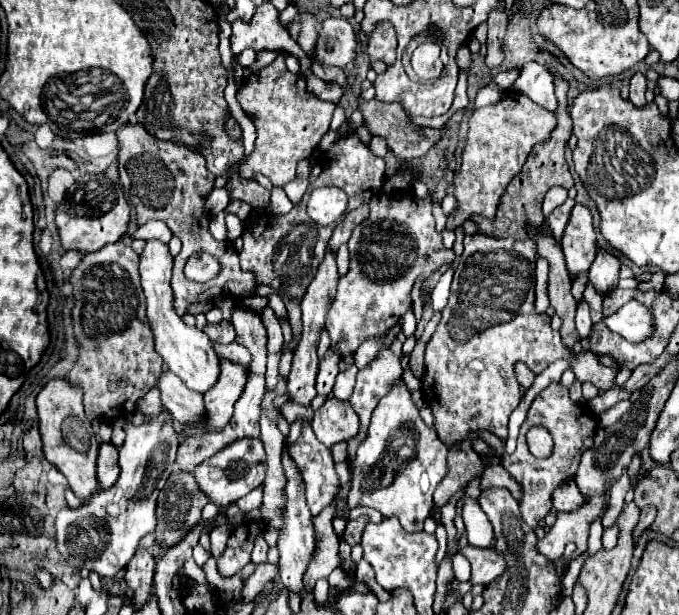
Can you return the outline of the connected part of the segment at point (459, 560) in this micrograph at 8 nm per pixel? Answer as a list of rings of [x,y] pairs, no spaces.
[[[460,552],[452,558],[452,568],[454,568],[456,580],[468,580],[470,578],[470,564]]]

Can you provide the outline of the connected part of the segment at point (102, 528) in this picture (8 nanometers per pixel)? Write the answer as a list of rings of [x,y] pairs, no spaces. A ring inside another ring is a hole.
[[[162,414],[150,418],[142,426],[124,420],[126,440],[120,448],[120,476],[112,488],[94,492],[78,508],[64,506],[56,516],[56,550],[64,554],[70,566],[114,578],[134,556],[138,540],[156,528],[156,498],[164,488],[176,460],[178,434],[172,428],[172,418]],[[82,512],[86,520],[82,520]]]

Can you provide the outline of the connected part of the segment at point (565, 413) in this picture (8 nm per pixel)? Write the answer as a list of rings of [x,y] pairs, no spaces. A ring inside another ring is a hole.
[[[550,384],[548,388],[544,388],[538,398],[532,402],[530,410],[528,410],[528,418],[520,428],[520,436],[518,436],[518,448],[512,456],[504,456],[502,458],[502,466],[516,478],[516,482],[522,486],[522,498],[518,502],[520,506],[520,514],[524,518],[524,522],[530,528],[540,526],[540,522],[548,516],[550,508],[552,508],[552,490],[564,482],[576,476],[576,466],[580,462],[580,456],[584,454],[584,450],[588,450],[588,446],[592,446],[592,434],[594,434],[596,422],[594,418],[590,418],[590,414],[586,414],[584,410],[580,410],[568,396],[568,388],[564,388],[562,384]],[[532,426],[548,426],[552,438],[554,438],[554,448],[552,454],[548,458],[534,458],[532,452],[528,450],[526,444],[526,434]]]

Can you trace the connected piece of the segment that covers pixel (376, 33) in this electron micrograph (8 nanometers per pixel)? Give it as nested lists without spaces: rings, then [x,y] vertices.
[[[378,22],[368,38],[368,56],[372,62],[382,60],[388,66],[396,60],[396,32],[390,22]]]

